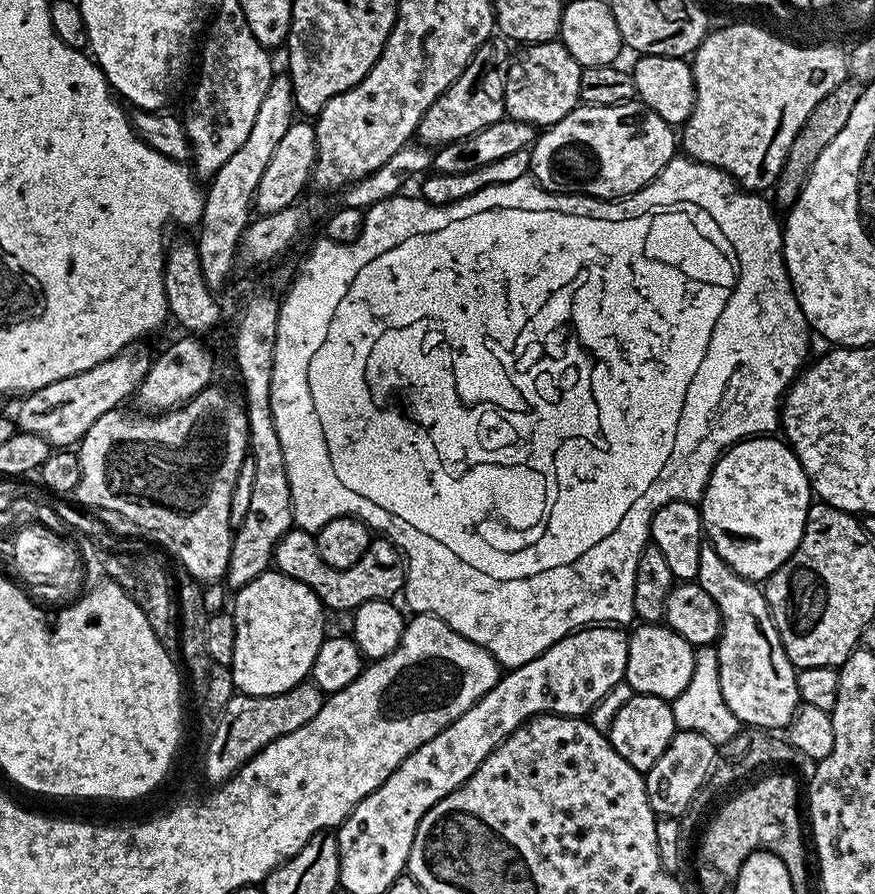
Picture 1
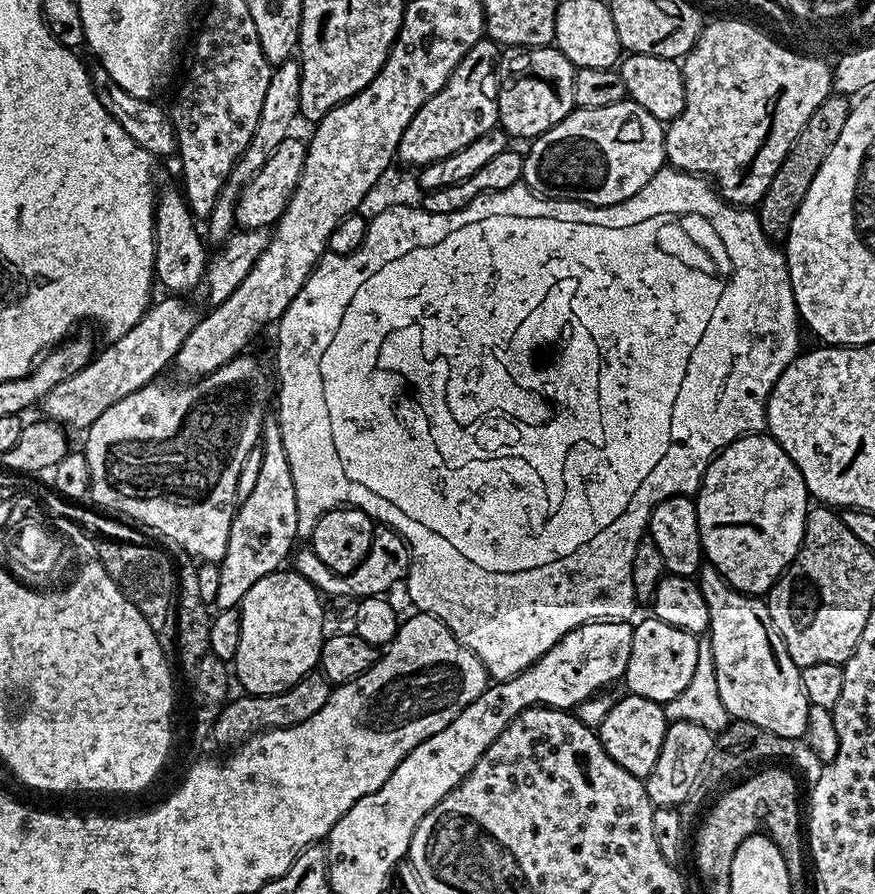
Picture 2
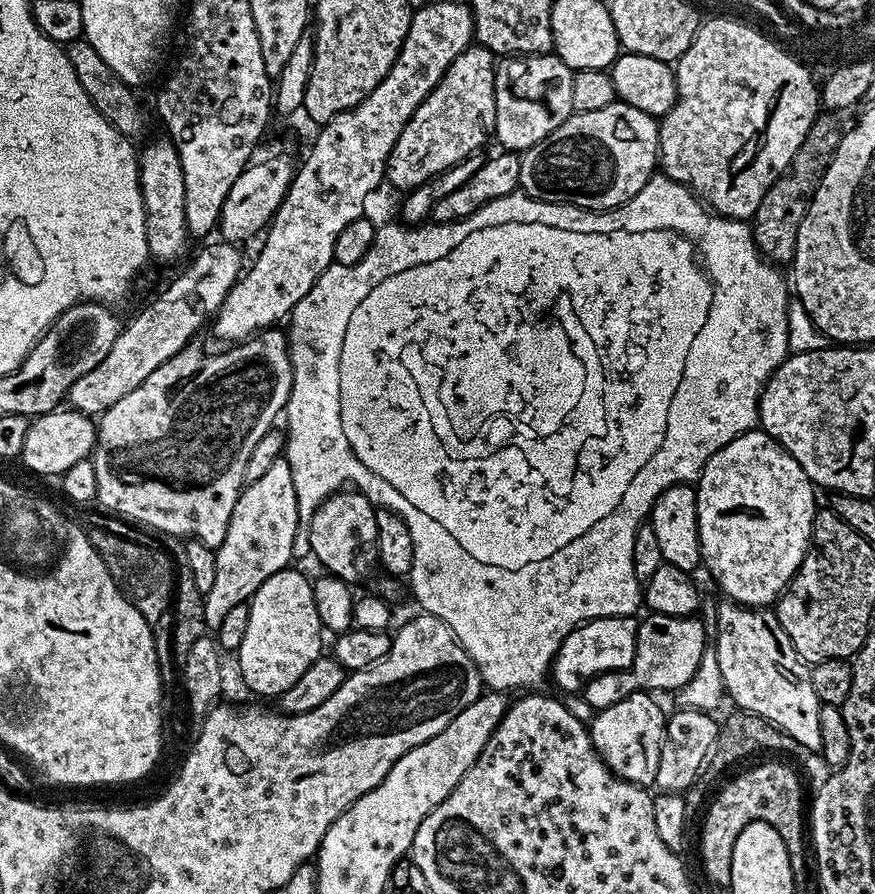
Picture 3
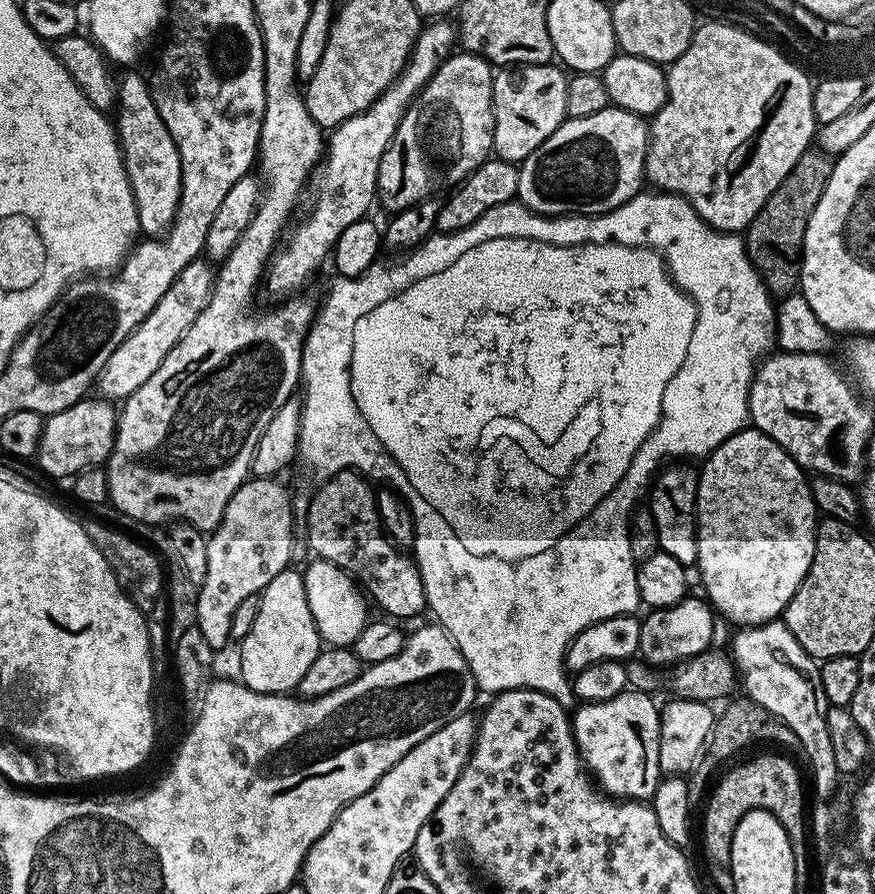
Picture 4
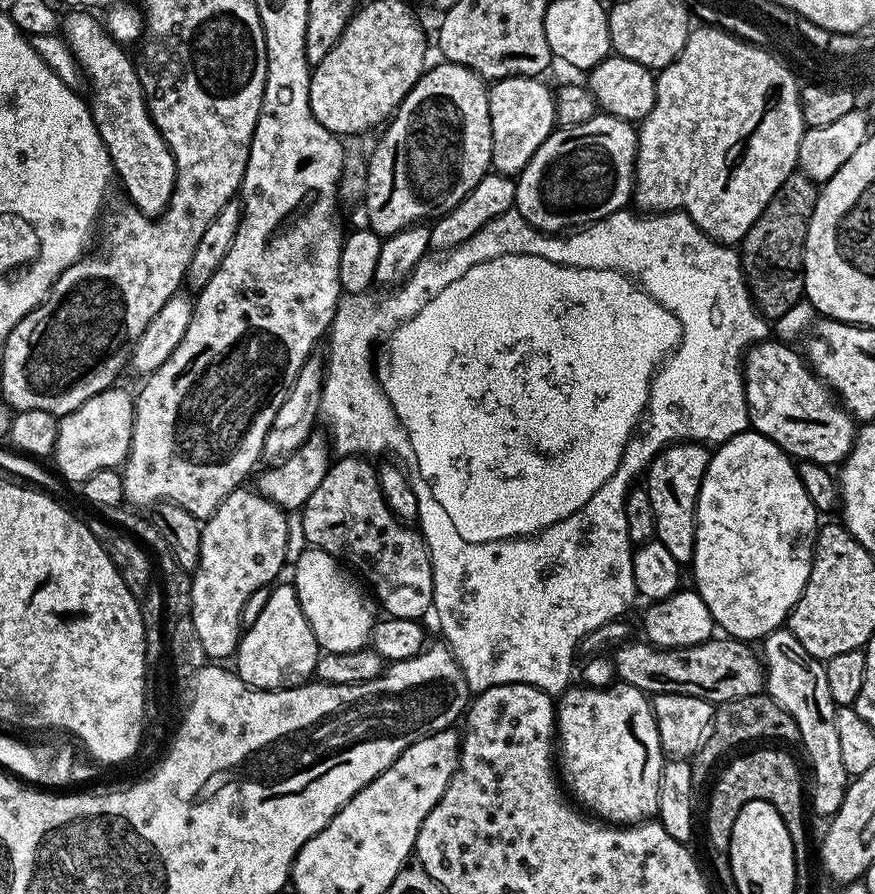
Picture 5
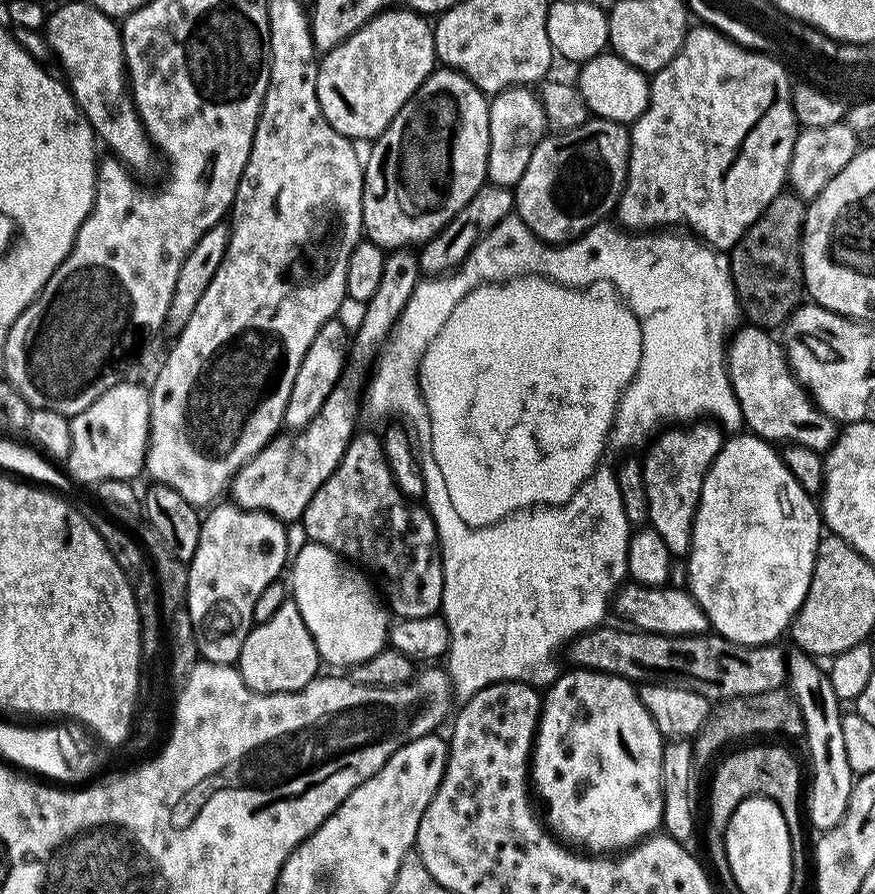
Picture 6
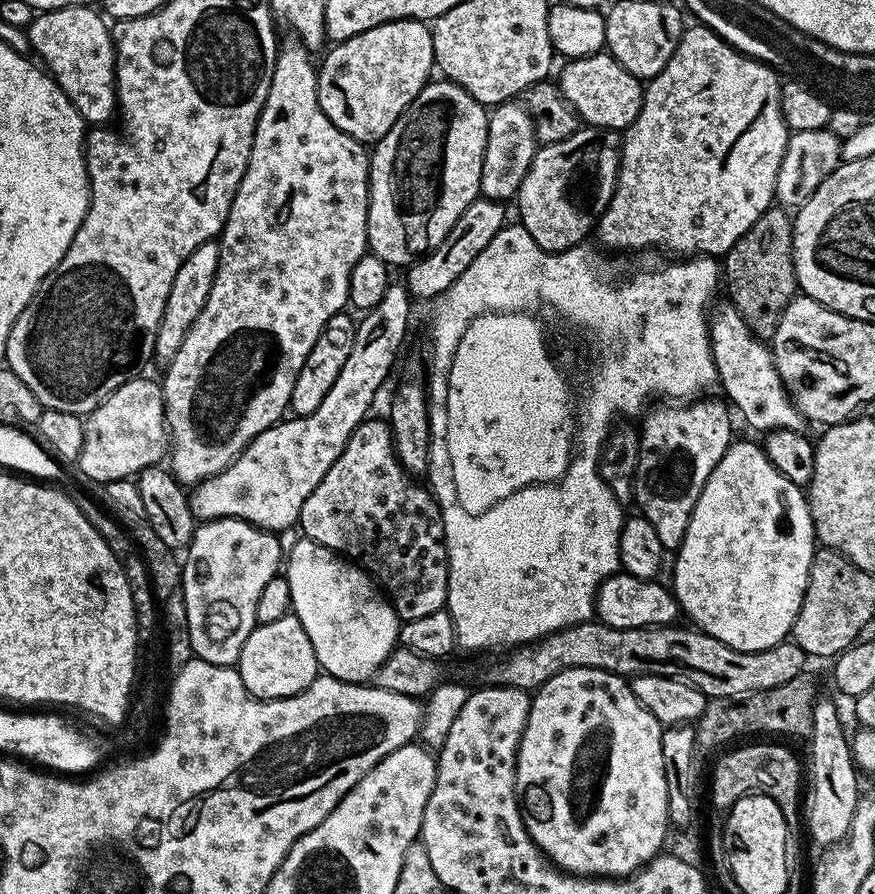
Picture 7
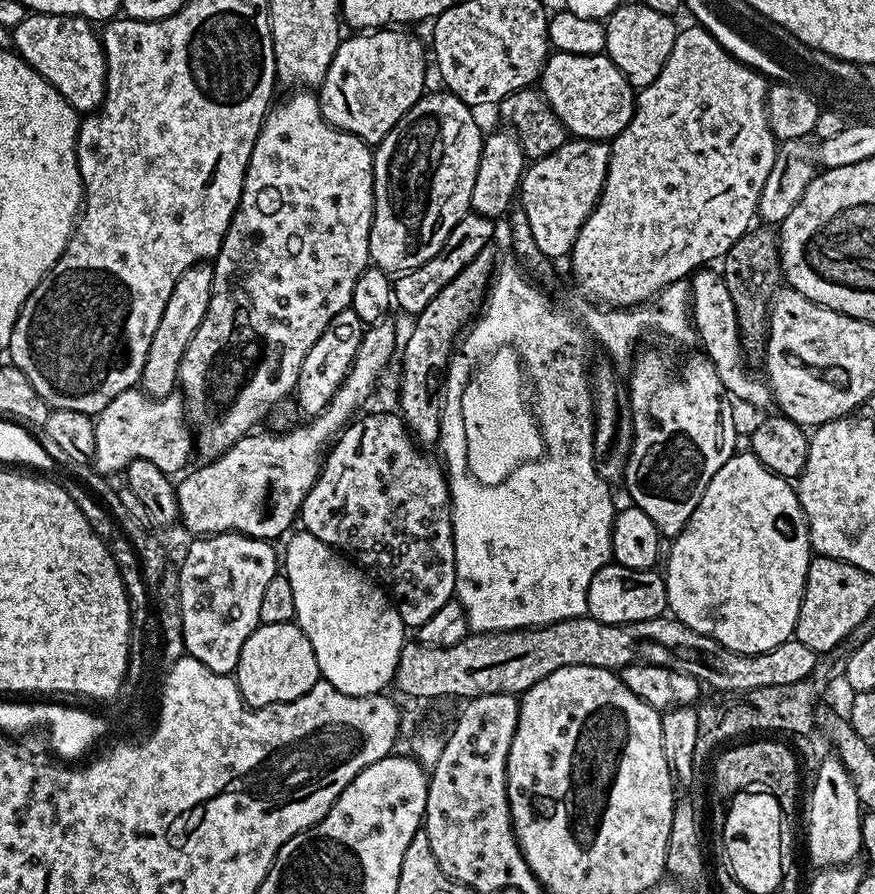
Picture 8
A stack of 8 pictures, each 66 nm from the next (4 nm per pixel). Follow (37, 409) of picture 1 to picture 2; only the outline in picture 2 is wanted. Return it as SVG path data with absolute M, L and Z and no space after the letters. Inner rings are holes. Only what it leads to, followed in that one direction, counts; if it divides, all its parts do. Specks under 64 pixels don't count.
M168 294L163 298L165 300L157 299L145 312L144 317L133 328L126 330L126 334L122 334L122 338L111 341L107 346L104 346L108 348L102 349L101 352L99 349L93 355L92 361L82 370L78 370L78 374L58 382L58 386L54 386L50 394L44 396L42 409L44 408L43 415L47 419L61 426L67 426L69 429L72 427L87 430L105 410L110 410L110 406L114 406L114 402L126 398L126 394L138 390L144 384L153 383L159 377L156 375L167 364L169 367L175 361L182 342L186 342L186 334L190 334L190 330L194 330L194 326L200 320L201 313L196 312L195 306L187 304L184 301L187 299L181 298L179 295Z

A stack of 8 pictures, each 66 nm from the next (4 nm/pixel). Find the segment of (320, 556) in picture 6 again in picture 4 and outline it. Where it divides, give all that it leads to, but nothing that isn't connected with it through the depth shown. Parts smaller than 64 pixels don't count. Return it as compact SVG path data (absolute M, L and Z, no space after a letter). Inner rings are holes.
M319 558L313 561L308 569L303 569L302 575L306 586L306 602L310 602L310 614L314 614L320 639L328 646L355 645L358 634L362 634L365 624L370 620L369 601L358 587L357 581L343 572L337 564Z

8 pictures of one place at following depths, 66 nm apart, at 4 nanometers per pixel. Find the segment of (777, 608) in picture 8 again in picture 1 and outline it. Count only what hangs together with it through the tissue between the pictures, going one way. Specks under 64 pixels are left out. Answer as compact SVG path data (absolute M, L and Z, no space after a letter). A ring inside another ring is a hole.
M771 435L754 436L732 445L712 467L704 494L699 497L700 521L704 523L703 535L707 543L722 556L722 562L730 566L742 578L764 582L798 546L806 526L806 514L814 503L812 486L802 470L796 453L783 439Z

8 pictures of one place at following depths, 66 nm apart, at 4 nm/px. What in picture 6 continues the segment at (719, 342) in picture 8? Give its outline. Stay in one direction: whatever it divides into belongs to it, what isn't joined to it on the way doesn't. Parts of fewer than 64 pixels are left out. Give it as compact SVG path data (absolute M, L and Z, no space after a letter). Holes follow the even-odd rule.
M745 323L737 327L726 344L726 359L728 362L728 377L732 383L734 394L738 398L738 406L744 415L744 424L762 440L777 442L784 440L785 445L800 445L818 453L825 453L832 447L838 435L837 421L832 420L825 412L817 408L816 403L808 395L807 388L798 382L788 365L788 355L784 352L783 343L776 340L771 331L756 328Z

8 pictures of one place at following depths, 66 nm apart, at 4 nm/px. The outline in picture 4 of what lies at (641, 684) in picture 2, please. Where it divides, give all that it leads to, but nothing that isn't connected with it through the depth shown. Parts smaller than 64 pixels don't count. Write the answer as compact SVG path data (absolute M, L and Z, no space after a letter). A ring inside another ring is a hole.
M685 598L669 608L653 608L640 622L639 655L645 664L653 666L675 666L681 660L688 660L709 651L713 647L712 635L716 624L712 621L714 612L703 599Z

